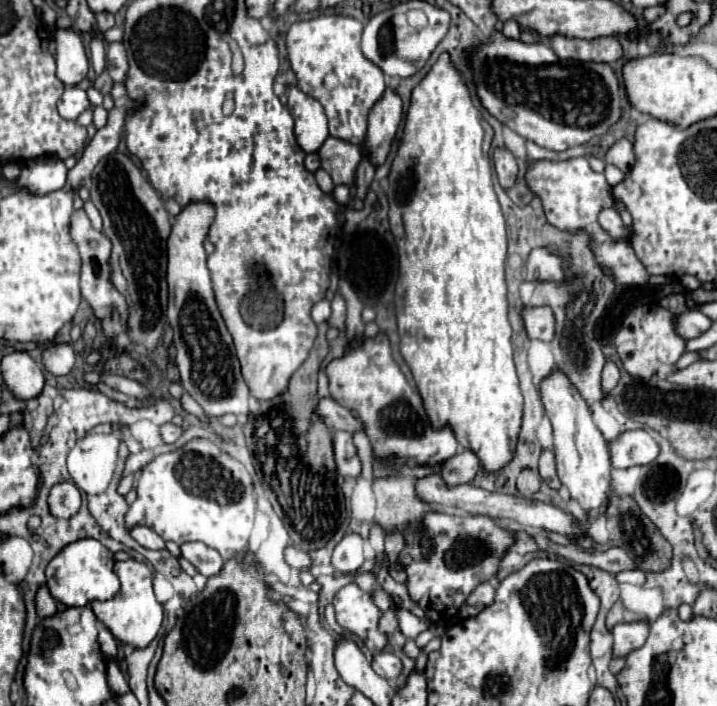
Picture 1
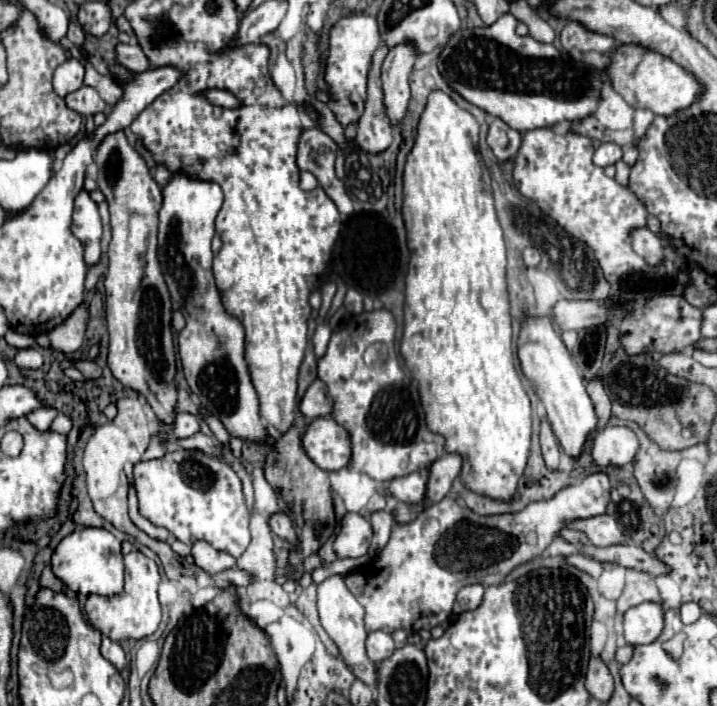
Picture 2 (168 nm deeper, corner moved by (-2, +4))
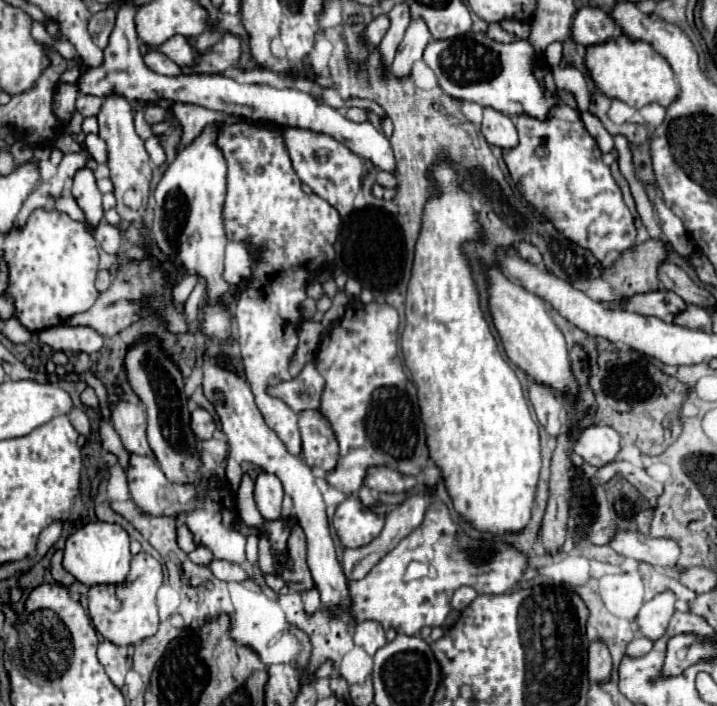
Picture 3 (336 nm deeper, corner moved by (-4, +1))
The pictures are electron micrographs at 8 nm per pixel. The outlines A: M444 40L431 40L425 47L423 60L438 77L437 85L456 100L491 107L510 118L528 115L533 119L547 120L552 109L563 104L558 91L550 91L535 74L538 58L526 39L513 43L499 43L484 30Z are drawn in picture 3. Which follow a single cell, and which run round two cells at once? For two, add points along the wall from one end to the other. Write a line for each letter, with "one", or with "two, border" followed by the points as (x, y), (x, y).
A: one

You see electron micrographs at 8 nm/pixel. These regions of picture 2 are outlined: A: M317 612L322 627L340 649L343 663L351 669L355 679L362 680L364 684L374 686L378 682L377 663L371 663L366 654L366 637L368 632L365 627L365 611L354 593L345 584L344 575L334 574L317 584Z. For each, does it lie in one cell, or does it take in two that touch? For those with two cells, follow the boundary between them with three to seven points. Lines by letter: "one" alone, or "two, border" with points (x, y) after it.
A: one

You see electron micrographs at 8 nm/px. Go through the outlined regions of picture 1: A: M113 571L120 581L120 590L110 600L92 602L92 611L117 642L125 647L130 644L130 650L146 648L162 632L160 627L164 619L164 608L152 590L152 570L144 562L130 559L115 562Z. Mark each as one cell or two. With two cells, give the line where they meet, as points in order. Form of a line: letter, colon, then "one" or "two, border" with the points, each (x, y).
A: one

